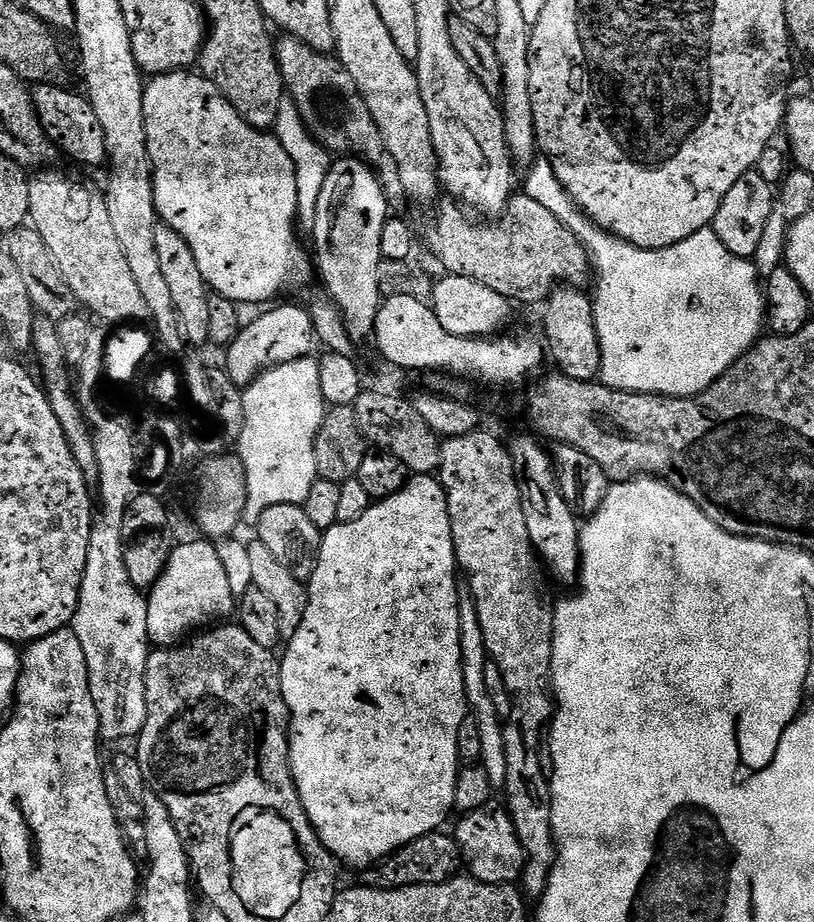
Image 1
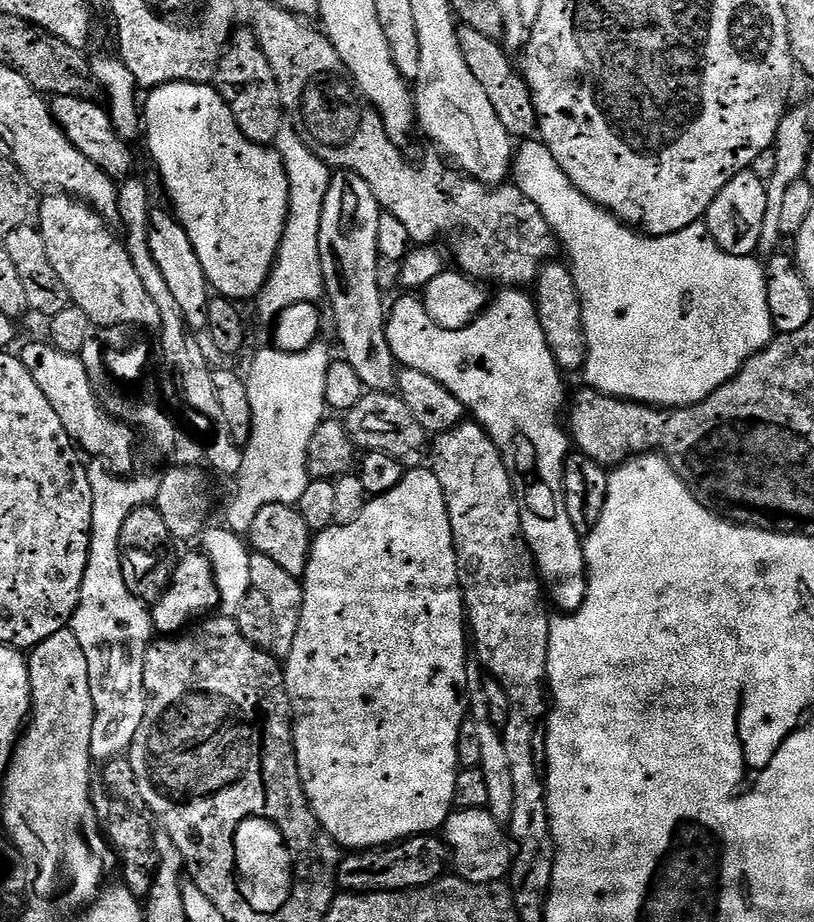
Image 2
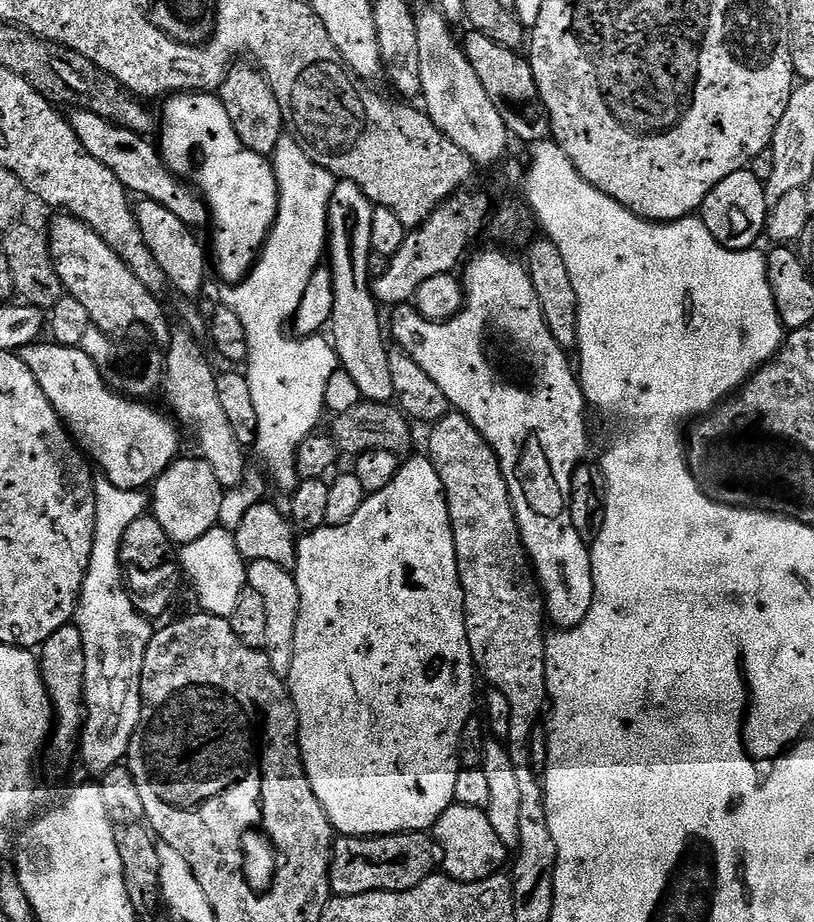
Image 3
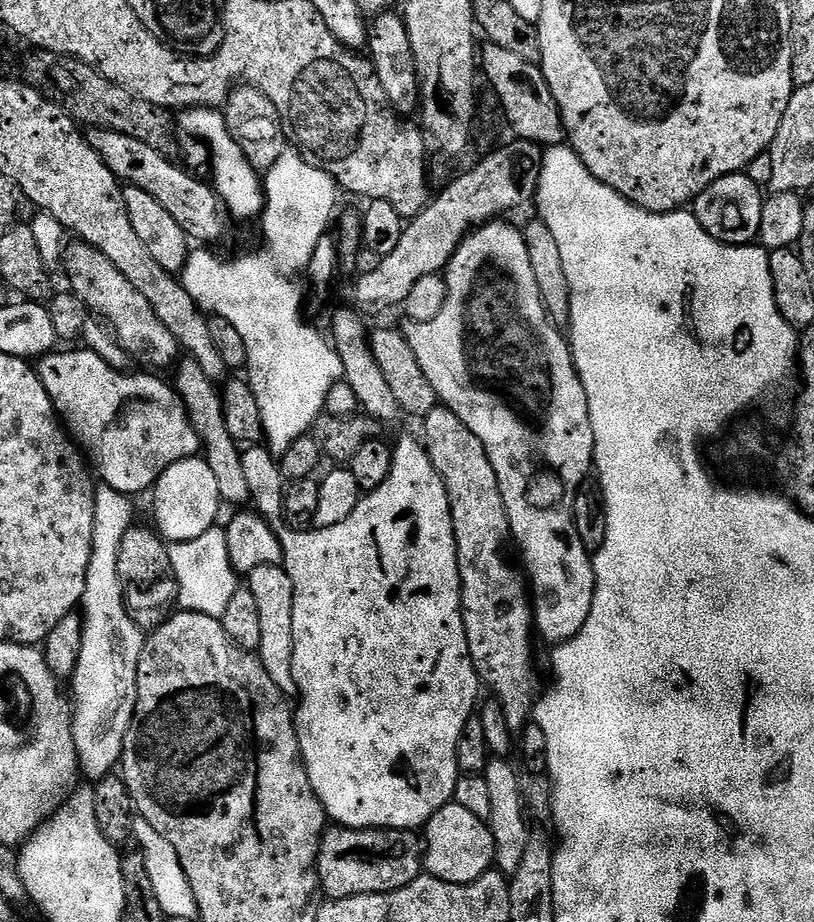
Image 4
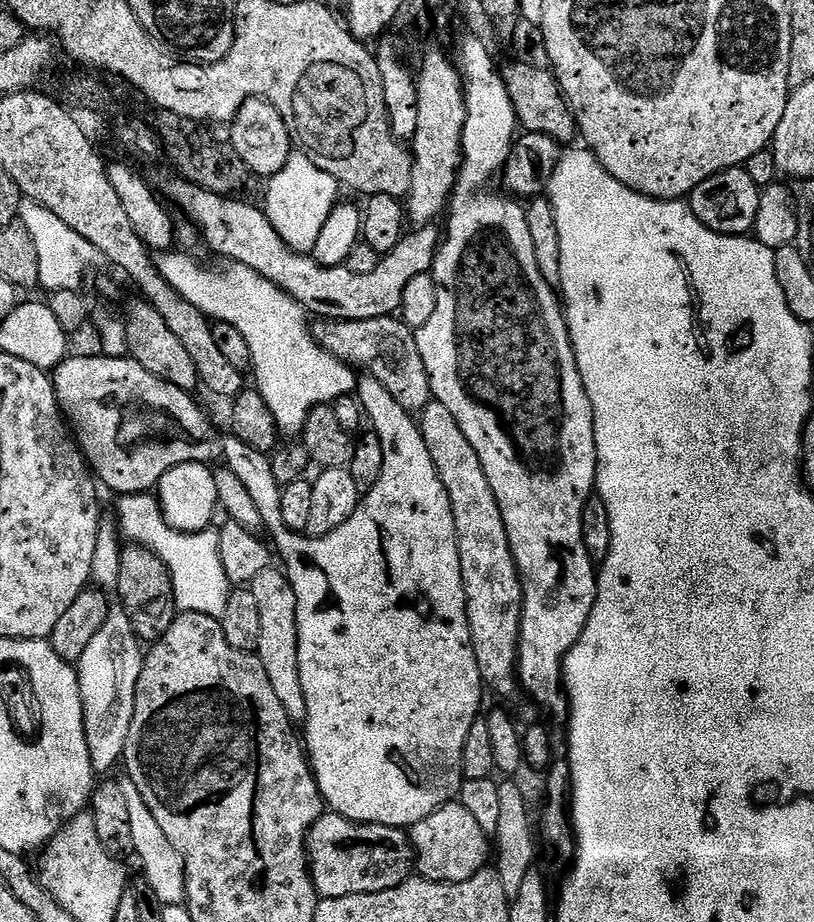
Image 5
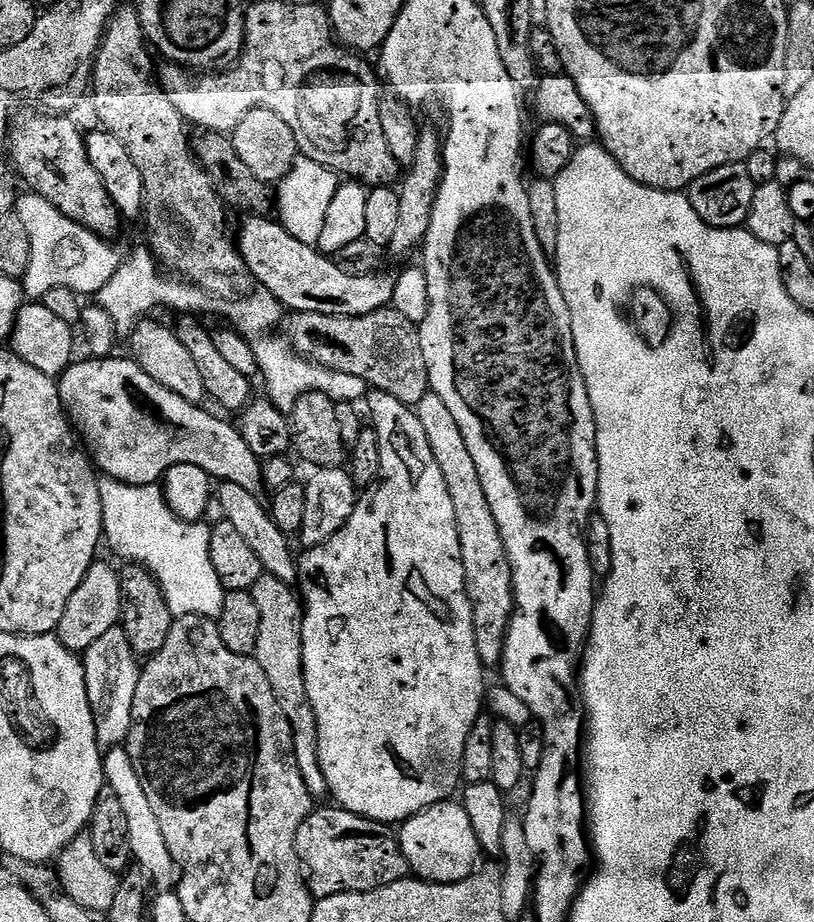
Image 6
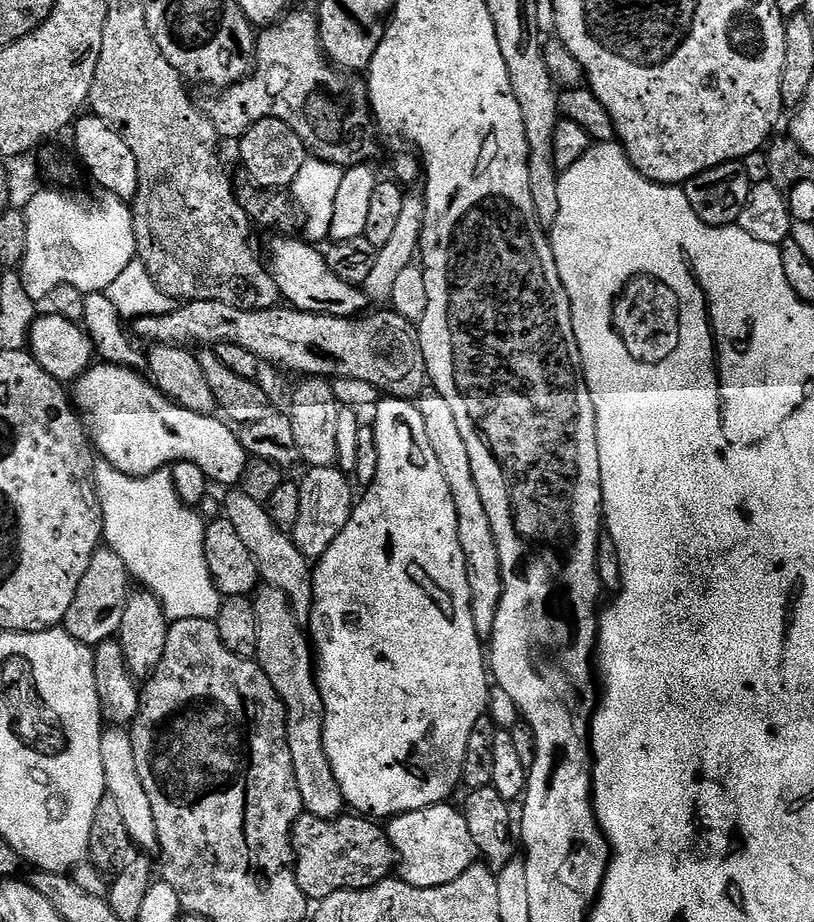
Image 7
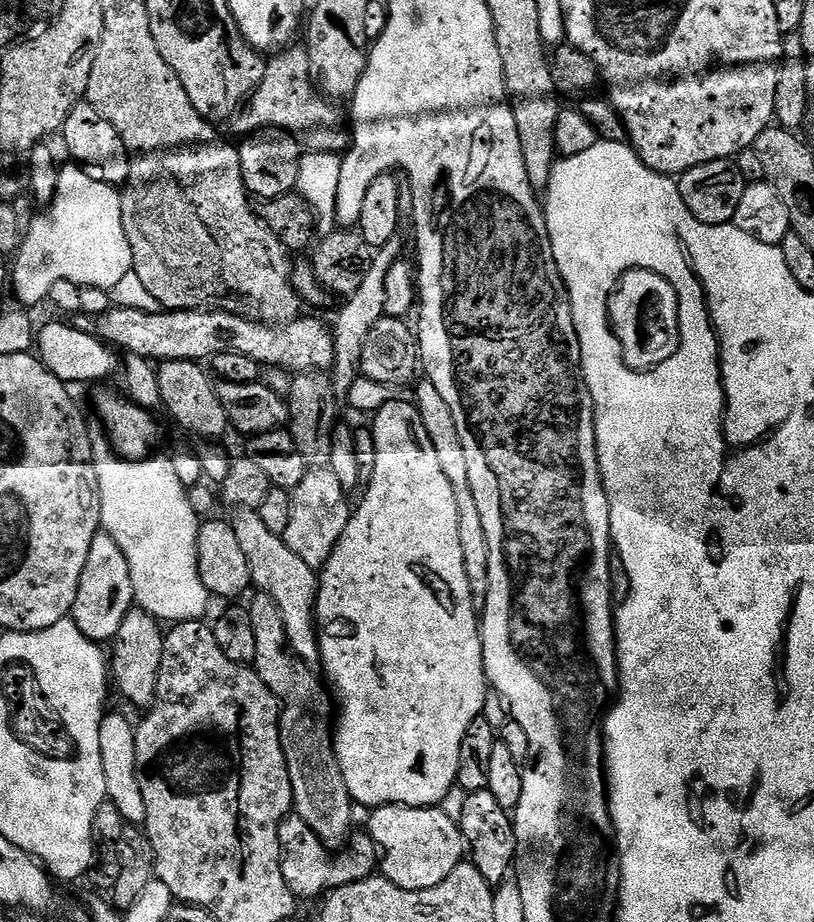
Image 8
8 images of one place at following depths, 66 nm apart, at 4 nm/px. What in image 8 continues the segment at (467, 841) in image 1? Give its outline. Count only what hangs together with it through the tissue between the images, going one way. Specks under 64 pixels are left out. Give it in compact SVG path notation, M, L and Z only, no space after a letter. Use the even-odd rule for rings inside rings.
M387 804L381 808L371 809L368 820L367 835L376 843L379 852L379 871L394 886L402 890L430 890L430 886L438 886L438 882L446 882L450 874L466 856L464 835L460 832L460 825L444 813L440 806L430 808L406 808L402 804Z

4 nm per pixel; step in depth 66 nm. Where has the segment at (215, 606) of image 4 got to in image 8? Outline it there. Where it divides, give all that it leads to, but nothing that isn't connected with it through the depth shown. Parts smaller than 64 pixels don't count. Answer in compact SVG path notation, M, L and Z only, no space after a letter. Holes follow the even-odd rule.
M89 421L88 433L95 474L98 476L101 529L114 538L122 554L126 556L135 605L168 624L203 619L209 602L212 602L212 595L203 586L198 574L197 540L202 522L194 514L188 488L177 477L172 458L154 454L142 460L125 460L117 455L101 422Z

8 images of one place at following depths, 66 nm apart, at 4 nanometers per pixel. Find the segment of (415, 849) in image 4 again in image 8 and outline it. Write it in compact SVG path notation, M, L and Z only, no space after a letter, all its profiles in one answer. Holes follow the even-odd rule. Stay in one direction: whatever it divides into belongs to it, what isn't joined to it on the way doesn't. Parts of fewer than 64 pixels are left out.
M291 814L280 823L282 878L296 895L297 901L312 900L347 884L373 875L378 868L378 849L371 836L353 835L342 848L333 854L298 815Z

